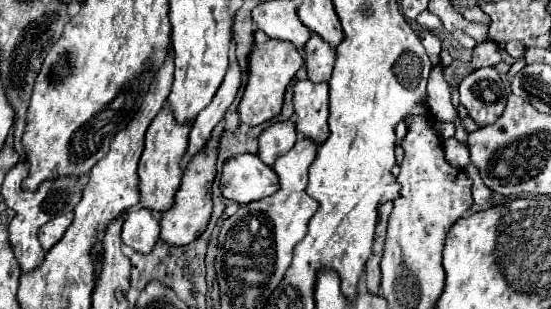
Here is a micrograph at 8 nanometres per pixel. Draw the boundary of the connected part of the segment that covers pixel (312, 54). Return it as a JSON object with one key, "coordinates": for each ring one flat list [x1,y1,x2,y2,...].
{"coordinates":[[317,33,311,35,311,39,303,47,305,59,307,59,307,75,311,81,321,83,329,81,335,65,335,51,329,43,325,43]]}

